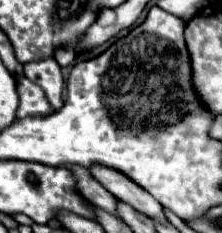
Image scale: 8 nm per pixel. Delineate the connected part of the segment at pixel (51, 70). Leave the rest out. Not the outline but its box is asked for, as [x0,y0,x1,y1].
[24,59,64,109]

